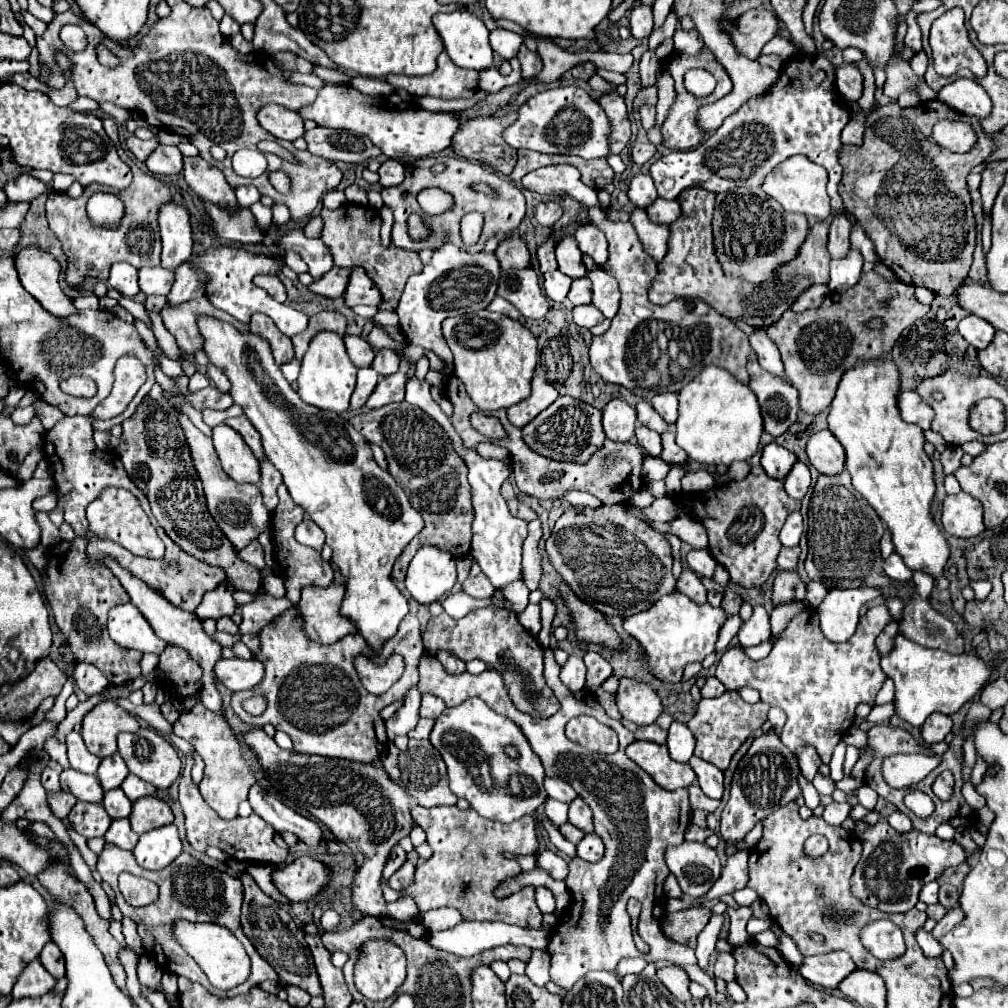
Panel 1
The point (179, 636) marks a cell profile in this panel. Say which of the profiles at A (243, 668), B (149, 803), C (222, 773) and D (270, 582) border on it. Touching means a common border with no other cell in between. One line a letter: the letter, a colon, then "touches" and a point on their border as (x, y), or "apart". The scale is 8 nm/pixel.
A: touches (214, 667)
B: apart
C: touches (208, 708)
D: apart

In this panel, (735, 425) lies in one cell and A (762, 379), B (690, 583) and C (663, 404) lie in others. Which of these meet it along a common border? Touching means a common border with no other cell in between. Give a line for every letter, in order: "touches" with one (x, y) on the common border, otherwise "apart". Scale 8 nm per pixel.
A: touches (758, 404)
B: apart
C: touches (677, 410)

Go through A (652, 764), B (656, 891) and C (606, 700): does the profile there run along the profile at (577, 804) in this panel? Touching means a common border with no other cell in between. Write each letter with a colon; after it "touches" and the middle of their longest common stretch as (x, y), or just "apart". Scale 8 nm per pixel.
A: apart
B: touches (589, 809)
C: apart

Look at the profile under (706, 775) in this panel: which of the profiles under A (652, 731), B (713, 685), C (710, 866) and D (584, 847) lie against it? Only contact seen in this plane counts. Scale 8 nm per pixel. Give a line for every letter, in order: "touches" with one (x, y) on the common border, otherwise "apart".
A: apart
B: apart
C: apart
D: apart

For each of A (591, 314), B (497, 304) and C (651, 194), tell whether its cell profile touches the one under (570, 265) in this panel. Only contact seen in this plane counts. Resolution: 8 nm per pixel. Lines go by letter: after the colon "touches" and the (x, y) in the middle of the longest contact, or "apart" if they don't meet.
A: apart
B: apart
C: apart

